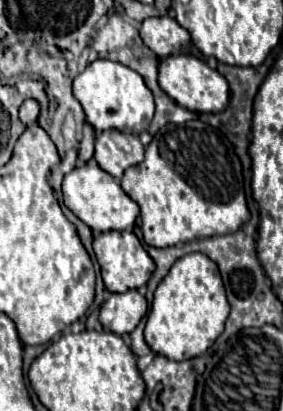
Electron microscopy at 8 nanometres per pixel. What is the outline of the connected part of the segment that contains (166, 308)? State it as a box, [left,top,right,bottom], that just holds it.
[145,252,229,360]

